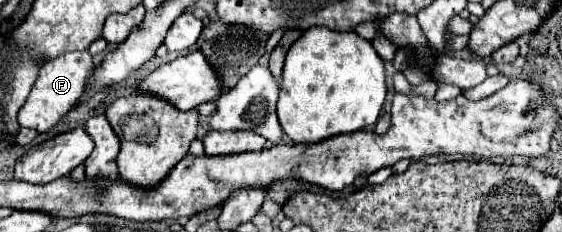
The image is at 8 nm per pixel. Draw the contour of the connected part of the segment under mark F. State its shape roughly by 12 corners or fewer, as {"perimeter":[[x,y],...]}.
{"perimeter":[[89,51],[43,63],[19,111],[21,127],[49,131],[79,99]]}

